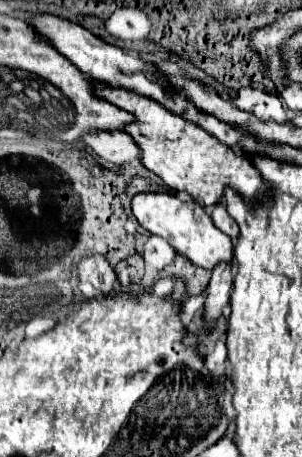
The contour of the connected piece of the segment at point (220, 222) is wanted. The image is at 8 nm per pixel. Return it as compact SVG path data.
M141 192L141 194L133 196L131 212L147 232L165 238L179 254L187 256L195 266L213 270L219 262L233 260L231 238L233 238L233 242L237 240L239 228L237 228L237 222L227 214L225 202L217 202L213 206L213 212L209 218L209 214L203 210L203 206L195 200L179 200L167 192Z

